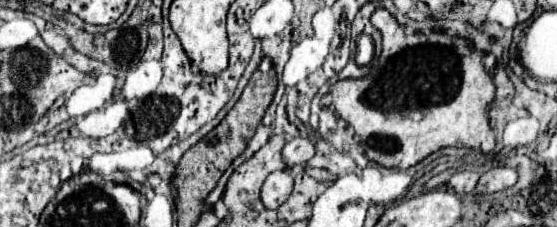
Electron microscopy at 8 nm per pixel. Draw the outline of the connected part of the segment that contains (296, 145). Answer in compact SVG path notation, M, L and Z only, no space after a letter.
M295 137L283 147L283 163L291 169L295 165L305 165L315 155L315 145L307 137Z

